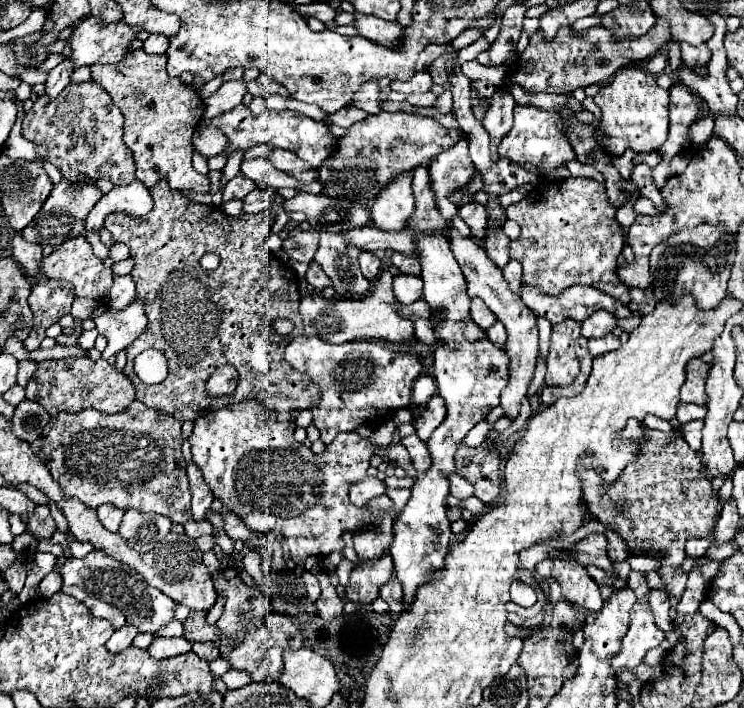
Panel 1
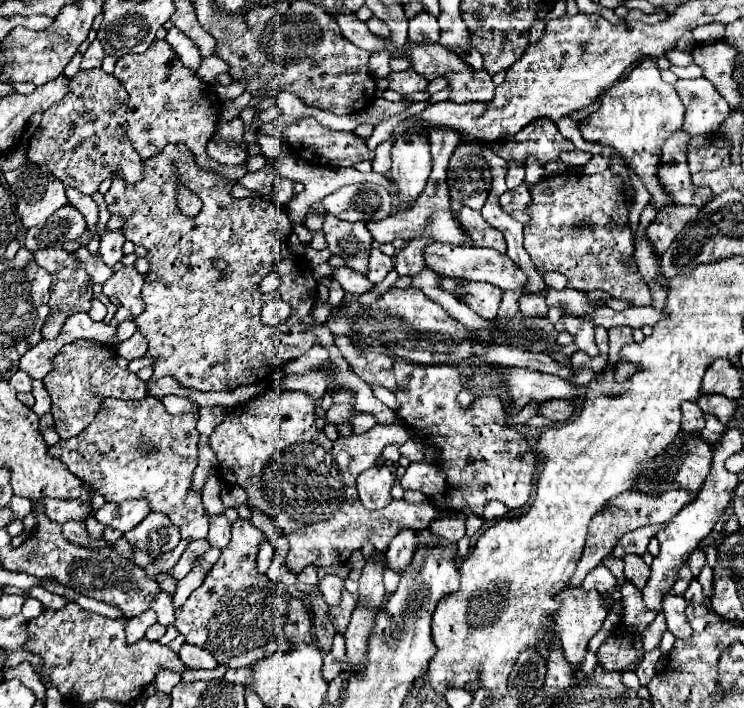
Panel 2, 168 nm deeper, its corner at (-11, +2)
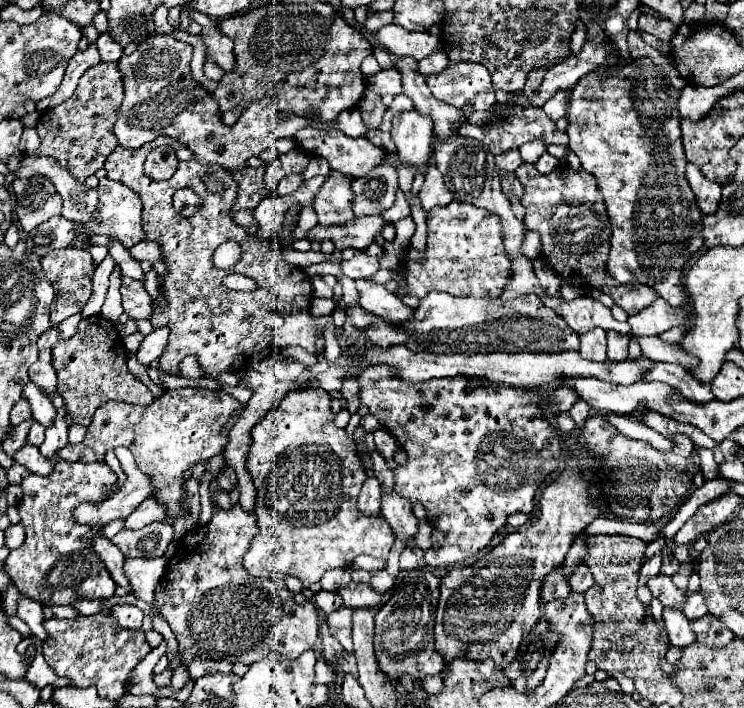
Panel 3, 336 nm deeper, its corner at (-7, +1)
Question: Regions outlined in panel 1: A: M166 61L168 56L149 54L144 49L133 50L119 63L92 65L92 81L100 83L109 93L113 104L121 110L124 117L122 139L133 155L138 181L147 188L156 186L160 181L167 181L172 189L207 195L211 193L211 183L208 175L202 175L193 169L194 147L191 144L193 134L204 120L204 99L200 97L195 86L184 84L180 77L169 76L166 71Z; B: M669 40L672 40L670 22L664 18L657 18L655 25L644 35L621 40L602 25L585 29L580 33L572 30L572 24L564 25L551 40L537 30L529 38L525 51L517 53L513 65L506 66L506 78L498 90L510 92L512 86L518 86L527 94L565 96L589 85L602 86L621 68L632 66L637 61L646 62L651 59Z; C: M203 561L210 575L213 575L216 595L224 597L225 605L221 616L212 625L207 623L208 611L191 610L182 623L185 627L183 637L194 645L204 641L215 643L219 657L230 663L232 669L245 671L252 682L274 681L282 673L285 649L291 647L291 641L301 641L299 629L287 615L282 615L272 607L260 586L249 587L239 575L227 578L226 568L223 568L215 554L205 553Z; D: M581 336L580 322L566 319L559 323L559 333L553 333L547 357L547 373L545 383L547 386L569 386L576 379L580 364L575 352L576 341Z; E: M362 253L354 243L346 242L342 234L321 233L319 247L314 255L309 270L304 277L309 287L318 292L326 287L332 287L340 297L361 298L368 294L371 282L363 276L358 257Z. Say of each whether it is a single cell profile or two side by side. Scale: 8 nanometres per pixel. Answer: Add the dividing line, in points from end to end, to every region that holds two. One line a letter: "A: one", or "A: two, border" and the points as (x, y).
A: one
B: one
C: one
D: one
E: two, border (314, 259), (332, 281), (332, 287)

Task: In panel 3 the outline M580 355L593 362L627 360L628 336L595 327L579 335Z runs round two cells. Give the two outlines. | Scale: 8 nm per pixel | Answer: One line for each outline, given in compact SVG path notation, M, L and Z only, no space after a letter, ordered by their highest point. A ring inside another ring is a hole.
M595 327L579 335L580 355L593 362L607 361L607 331Z
M607 331L607 361L620 362L621 360L627 360L629 356L628 341L628 336Z

